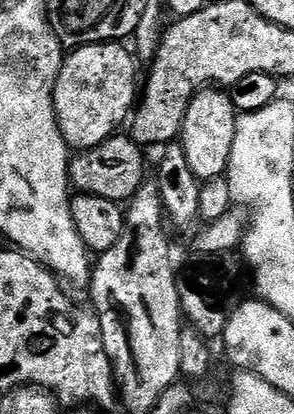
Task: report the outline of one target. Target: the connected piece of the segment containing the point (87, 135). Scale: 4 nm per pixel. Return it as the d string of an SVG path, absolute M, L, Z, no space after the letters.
M120 42L107 44L83 44L81 48L73 48L65 55L64 65L58 74L58 82L54 90L54 110L56 121L63 134L69 149L83 150L93 148L110 137L117 131L120 123L129 119L134 105L138 100L138 80L136 84L137 61L133 53Z

